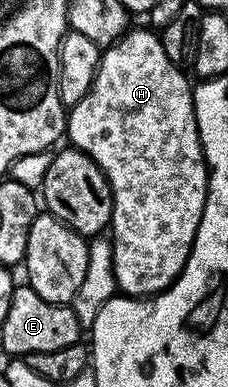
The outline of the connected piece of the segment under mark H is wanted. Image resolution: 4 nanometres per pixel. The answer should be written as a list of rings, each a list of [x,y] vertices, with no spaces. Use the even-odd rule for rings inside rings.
[[[146,26],[136,28],[127,31],[121,40],[111,44],[109,48],[103,51],[102,60],[98,63],[98,73],[88,90],[88,94],[84,94],[84,98],[80,98],[80,102],[76,102],[69,109],[66,117],[65,135],[68,137],[68,140],[70,136],[69,143],[73,147],[79,148],[84,154],[88,154],[93,158],[96,166],[102,168],[102,172],[110,183],[110,193],[112,194],[114,209],[112,210],[108,236],[110,239],[110,249],[112,250],[114,283],[117,291],[128,296],[145,298],[155,296],[156,293],[169,288],[188,262],[190,251],[196,238],[196,230],[200,226],[200,218],[204,214],[204,206],[206,205],[206,177],[208,169],[206,166],[206,155],[202,153],[202,143],[200,142],[200,134],[196,126],[196,118],[194,117],[192,84],[191,81],[186,81],[187,73],[175,66],[168,58],[168,54],[164,54],[164,46],[157,31],[151,30]]]

